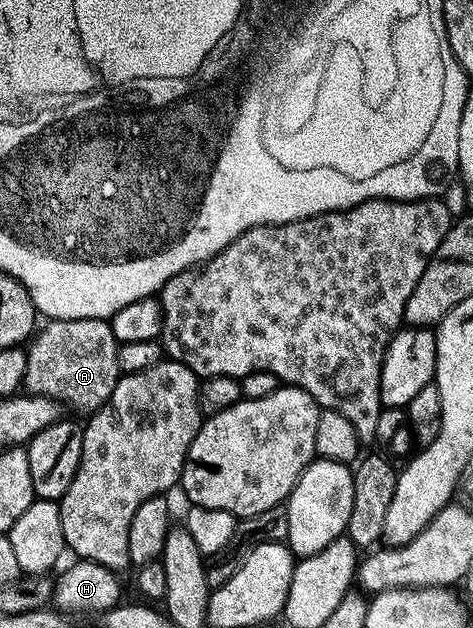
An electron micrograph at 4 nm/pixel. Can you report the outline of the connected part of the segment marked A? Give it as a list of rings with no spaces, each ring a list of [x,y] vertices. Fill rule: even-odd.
[[[59,318],[45,324],[43,330],[41,327],[33,335],[26,350],[25,393],[53,398],[63,407],[71,406],[74,410],[97,412],[108,396],[112,396],[124,373],[118,359],[120,344],[109,321],[105,318]]]

